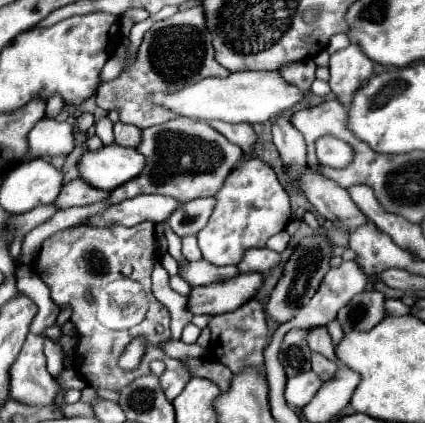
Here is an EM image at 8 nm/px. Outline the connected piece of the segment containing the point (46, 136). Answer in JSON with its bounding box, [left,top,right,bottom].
[27,118,75,158]

